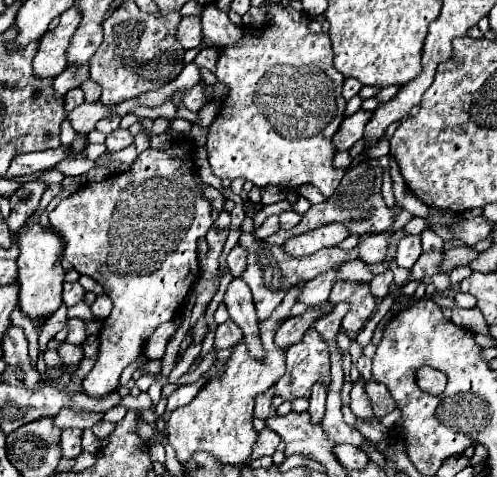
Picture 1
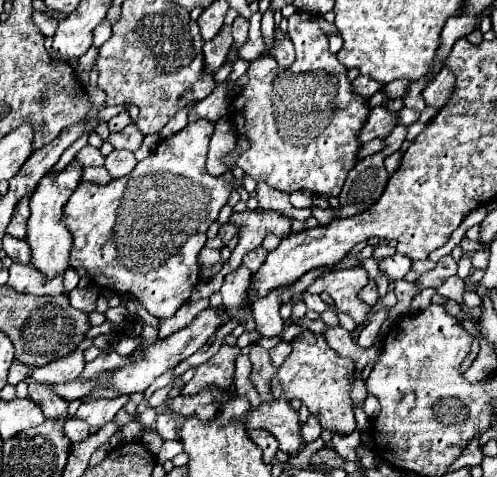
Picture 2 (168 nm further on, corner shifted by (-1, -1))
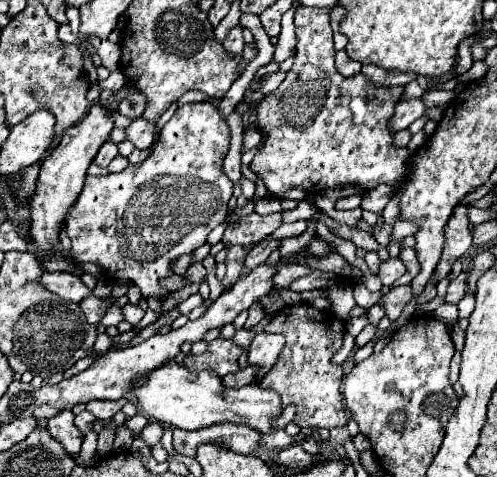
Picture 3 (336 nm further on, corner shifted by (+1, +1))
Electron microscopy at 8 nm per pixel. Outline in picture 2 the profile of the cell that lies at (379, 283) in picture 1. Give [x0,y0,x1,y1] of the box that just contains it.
[359,280,379,306]

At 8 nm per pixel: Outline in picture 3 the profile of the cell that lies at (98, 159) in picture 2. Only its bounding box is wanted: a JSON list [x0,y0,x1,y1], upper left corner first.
[93,142,117,166]

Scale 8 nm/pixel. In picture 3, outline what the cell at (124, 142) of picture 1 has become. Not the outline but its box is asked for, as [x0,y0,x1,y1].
[127,118,157,150]

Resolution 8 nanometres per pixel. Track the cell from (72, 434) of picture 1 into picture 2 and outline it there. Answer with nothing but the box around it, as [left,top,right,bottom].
[63,418,89,442]

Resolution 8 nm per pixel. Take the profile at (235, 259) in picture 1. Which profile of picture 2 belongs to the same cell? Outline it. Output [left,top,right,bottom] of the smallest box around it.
[243,246,267,272]

